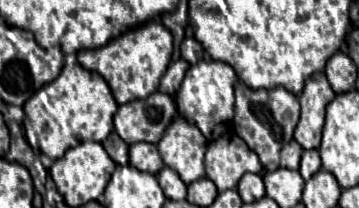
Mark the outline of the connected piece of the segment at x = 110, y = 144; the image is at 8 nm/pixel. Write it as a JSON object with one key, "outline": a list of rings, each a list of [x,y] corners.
{"outline":[[[111,133],[105,141],[103,141],[103,147],[107,151],[107,155],[117,163],[117,165],[127,165],[129,163],[129,145],[117,135],[117,133]]]}

